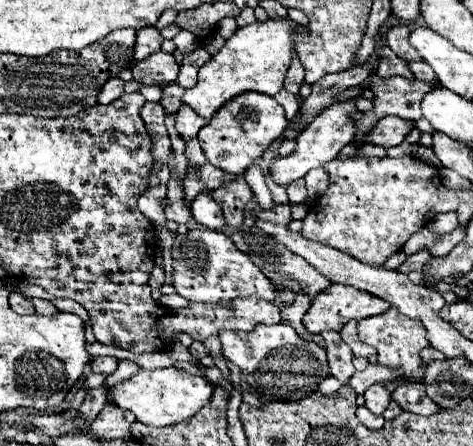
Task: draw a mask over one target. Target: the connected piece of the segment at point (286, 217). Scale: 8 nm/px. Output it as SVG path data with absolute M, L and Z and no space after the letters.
M290 203L288 205L274 205L270 211L262 211L260 207L254 209L254 219L268 219L272 223L282 223L288 225L290 223Z

